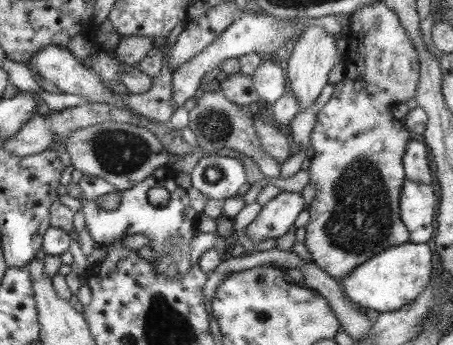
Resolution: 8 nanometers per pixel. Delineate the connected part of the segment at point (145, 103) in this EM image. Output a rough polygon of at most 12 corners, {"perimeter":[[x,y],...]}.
{"perimeter":[[181,30],[167,34],[161,47],[161,68],[149,90],[113,94],[147,119],[169,123],[171,102],[169,50]]}

